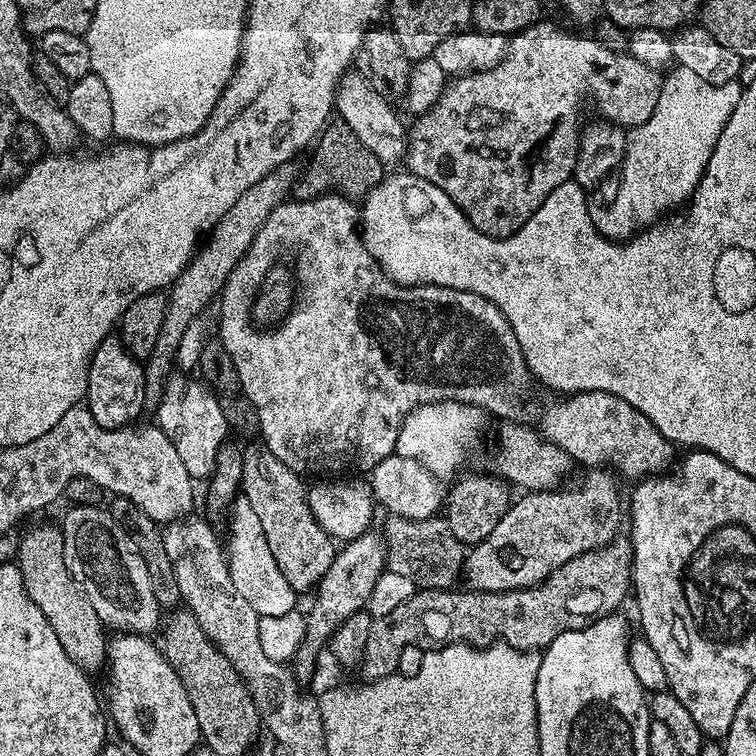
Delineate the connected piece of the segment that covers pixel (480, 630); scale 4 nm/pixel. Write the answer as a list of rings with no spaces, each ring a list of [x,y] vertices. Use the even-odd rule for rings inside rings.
[[[617,538],[604,548],[595,548],[578,558],[570,558],[554,574],[544,579],[544,583],[533,588],[519,588],[509,592],[473,592],[449,590],[446,588],[421,588],[417,590],[402,606],[396,607],[392,613],[377,616],[370,626],[370,634],[366,637],[366,650],[362,654],[358,671],[364,675],[365,681],[381,680],[387,676],[397,675],[400,655],[404,648],[412,648],[415,644],[424,646],[443,646],[445,644],[466,643],[473,646],[487,646],[497,642],[510,645],[523,652],[543,650],[548,647],[558,634],[566,634],[570,630],[582,630],[596,620],[615,613],[624,599],[629,599],[632,586],[632,542],[628,538]]]

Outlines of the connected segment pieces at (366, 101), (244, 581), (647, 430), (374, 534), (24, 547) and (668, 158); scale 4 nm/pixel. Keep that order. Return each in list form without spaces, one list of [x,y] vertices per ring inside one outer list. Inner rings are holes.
[[[349,70],[344,73],[340,84],[336,87],[336,106],[335,115],[339,117],[343,124],[350,126],[354,134],[362,141],[362,146],[370,150],[386,166],[396,166],[396,164],[405,159],[408,151],[408,137],[406,135],[406,124],[400,121],[400,116],[395,112],[393,105],[362,74],[355,70]]]
[[[242,494],[237,496],[236,501],[232,503],[228,518],[226,555],[234,590],[238,590],[238,594],[242,594],[242,598],[246,598],[250,606],[254,606],[260,617],[290,614],[290,610],[297,607],[298,593],[292,589],[290,582],[286,582],[282,570],[278,570],[278,562],[274,562],[274,554],[270,554],[266,534],[262,534],[262,525],[250,507],[250,498]]]
[[[602,390],[573,392],[567,398],[556,398],[553,404],[545,406],[538,428],[550,443],[561,448],[577,465],[588,464],[584,466],[589,466],[591,469],[607,466],[621,477],[629,476],[632,482],[663,473],[673,463],[674,446],[660,433],[658,426],[654,426],[654,422],[650,422],[650,418],[646,418],[642,410],[634,410],[630,402],[622,402],[622,398]]]
[[[376,530],[366,531],[358,538],[347,541],[337,551],[334,562],[330,562],[330,570],[326,570],[326,574],[314,589],[316,601],[313,602],[312,609],[307,609],[306,612],[306,638],[294,659],[294,672],[297,677],[303,678],[311,674],[320,651],[325,651],[333,633],[342,627],[346,618],[367,605],[370,590],[374,590],[374,582],[378,582],[378,578],[385,572],[387,563],[388,551],[384,545],[384,537]]]
[[[52,524],[34,525],[24,537],[19,537],[14,563],[20,567],[30,602],[46,614],[46,622],[50,622],[66,654],[70,654],[70,662],[89,674],[95,674],[99,668],[101,671],[108,659],[109,637],[104,636],[106,625],[98,618],[98,610],[94,610],[90,598],[86,598],[84,591],[74,582],[70,570],[66,570],[63,531],[57,525],[56,528]]]
[[[679,66],[667,75],[663,77],[654,114],[627,133],[616,197],[608,208],[590,207],[594,226],[610,240],[627,241],[629,236],[643,232],[665,214],[687,205],[708,169],[710,154],[718,146],[718,134],[722,134],[726,122],[730,122],[730,114],[734,114],[734,106],[738,106],[742,91],[739,83],[711,85],[693,71]]]

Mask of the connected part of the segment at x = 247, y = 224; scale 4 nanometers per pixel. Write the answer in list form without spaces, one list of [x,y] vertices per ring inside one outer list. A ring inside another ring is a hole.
[[[289,162],[280,164],[273,172],[266,174],[262,182],[250,186],[226,214],[212,228],[210,235],[197,247],[196,255],[188,264],[186,270],[172,283],[167,293],[168,305],[166,306],[166,318],[162,322],[162,334],[158,334],[158,342],[154,342],[154,350],[143,361],[144,366],[144,406],[145,409],[155,410],[160,406],[160,399],[164,397],[164,388],[168,384],[169,376],[173,375],[176,355],[178,354],[178,342],[182,342],[182,334],[186,334],[186,326],[201,315],[200,311],[208,303],[215,301],[220,295],[220,289],[224,287],[230,270],[246,254],[246,250],[254,242],[258,230],[262,230],[262,222],[270,218],[270,212],[274,206],[284,203],[289,199],[294,185],[298,179],[296,164]]]

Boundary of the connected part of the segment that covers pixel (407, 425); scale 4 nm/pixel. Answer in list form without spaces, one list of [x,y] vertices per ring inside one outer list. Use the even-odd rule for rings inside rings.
[[[443,400],[437,404],[424,404],[415,408],[404,419],[402,430],[398,434],[395,455],[416,460],[436,477],[455,477],[456,468],[464,464],[464,447],[472,443],[484,424],[486,413],[473,404],[459,404],[453,400]]]

